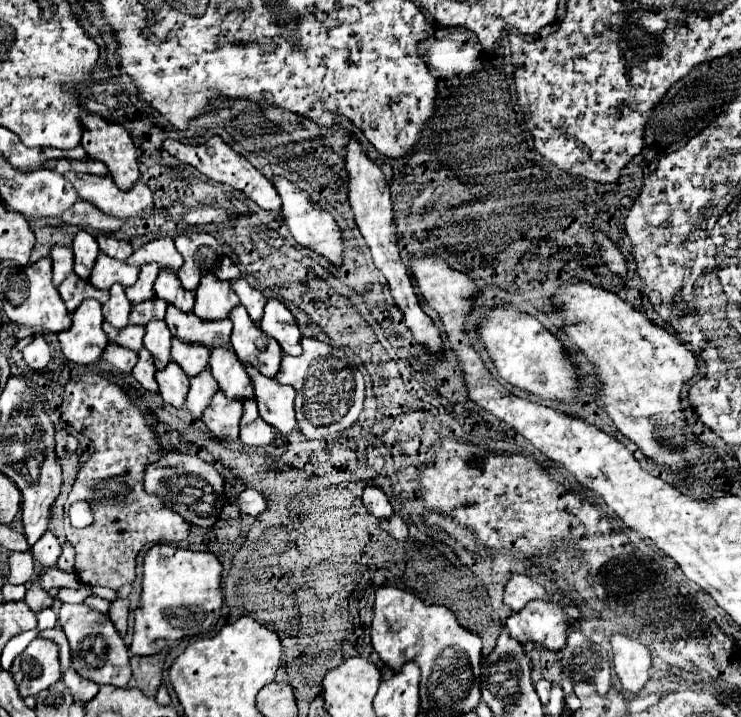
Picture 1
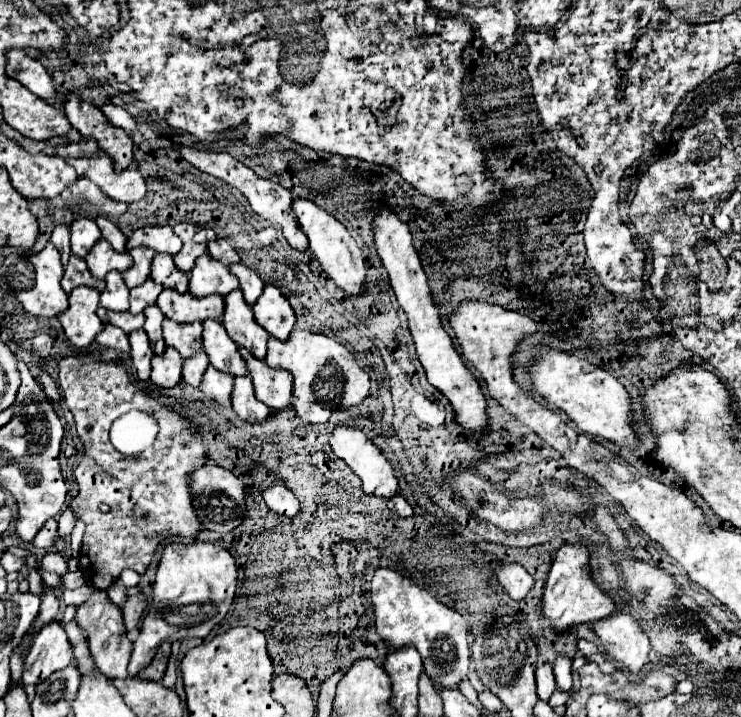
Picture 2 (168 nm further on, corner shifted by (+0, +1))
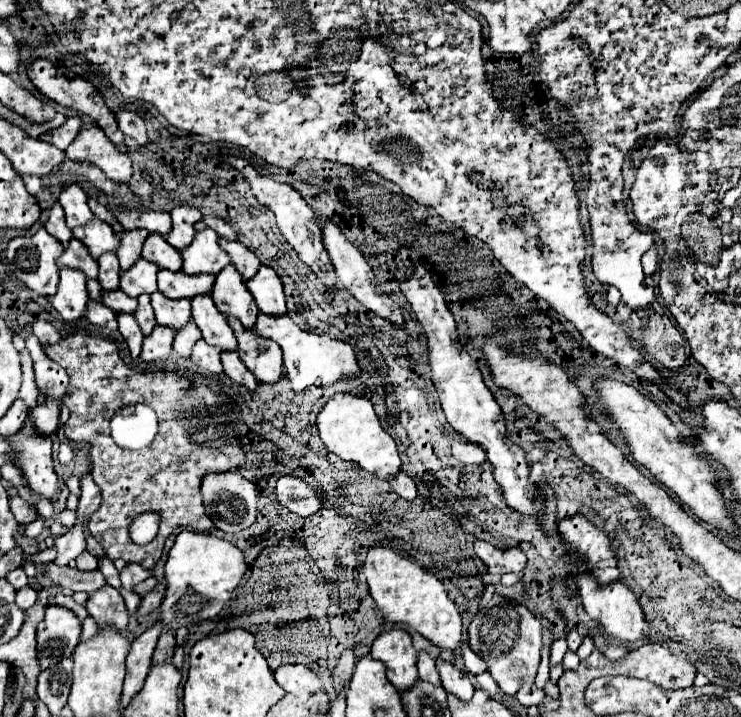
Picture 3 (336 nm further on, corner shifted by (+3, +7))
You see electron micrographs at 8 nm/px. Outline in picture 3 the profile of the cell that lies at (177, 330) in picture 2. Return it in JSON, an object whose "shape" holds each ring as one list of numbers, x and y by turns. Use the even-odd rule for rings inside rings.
{"shape":[[155,291,151,295,151,305,155,309,157,323,163,327,179,331,191,323,191,301,171,301,163,297,163,293]]}

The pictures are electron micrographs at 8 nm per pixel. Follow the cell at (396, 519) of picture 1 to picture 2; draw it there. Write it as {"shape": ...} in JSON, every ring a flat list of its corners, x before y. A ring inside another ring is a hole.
{"shape":[[396,495,394,499,390,499,388,505,390,505,390,509,394,509,400,517,410,517,410,515,412,515,412,505,410,505,408,499,402,497,402,495]]}

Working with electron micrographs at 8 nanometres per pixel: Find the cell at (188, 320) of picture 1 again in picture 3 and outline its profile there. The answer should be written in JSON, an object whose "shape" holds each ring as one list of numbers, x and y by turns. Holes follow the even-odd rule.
{"shape":[[167,269,159,271,157,277,159,291,169,299,193,299,195,295,209,295,215,283,215,275,199,275,191,277,183,271,179,273,167,273]]}

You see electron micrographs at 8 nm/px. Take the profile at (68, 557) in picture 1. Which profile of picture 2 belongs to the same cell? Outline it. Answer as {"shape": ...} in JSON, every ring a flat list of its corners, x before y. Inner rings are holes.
{"shape":[[66,507,66,509,62,511,60,519,58,519,58,535,60,535,60,537,64,537,64,539,68,539,68,537,70,537,70,533,72,533,74,523,76,523,74,511,72,511,72,507]]}

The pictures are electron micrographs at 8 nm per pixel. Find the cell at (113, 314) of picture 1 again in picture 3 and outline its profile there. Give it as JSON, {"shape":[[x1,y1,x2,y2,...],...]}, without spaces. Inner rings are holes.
{"shape":[[105,253,99,257,99,283,105,291,117,291,119,289,119,279,121,279,121,269,115,253]]}

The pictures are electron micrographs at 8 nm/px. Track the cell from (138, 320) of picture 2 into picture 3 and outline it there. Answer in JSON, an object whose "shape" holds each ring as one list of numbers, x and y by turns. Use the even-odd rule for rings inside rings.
{"shape":[[117,289,115,293,103,293,101,303,115,313,135,313,137,311,137,299,127,297,121,289]]}

